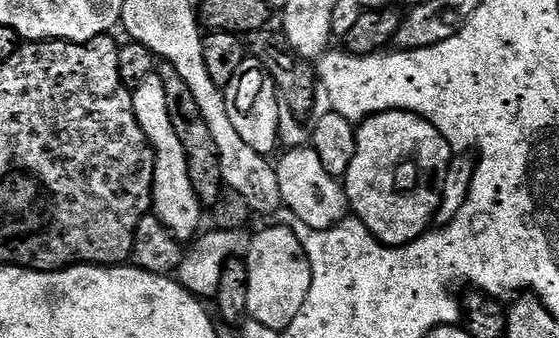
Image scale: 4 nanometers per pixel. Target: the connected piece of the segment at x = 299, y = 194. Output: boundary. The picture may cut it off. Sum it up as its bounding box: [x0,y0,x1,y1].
[276,148,348,230]

